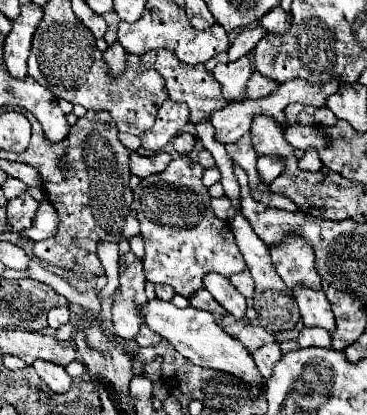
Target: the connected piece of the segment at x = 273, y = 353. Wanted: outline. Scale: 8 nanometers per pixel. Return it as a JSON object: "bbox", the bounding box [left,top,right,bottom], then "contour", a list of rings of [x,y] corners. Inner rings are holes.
{"bbox":[252,342,282,378],"contour":[[[278,342],[268,344],[268,346],[260,346],[256,352],[252,352],[252,358],[254,358],[254,362],[256,362],[256,366],[264,378],[270,378],[272,366],[278,362],[280,356],[282,356],[282,352],[280,352]]]}

